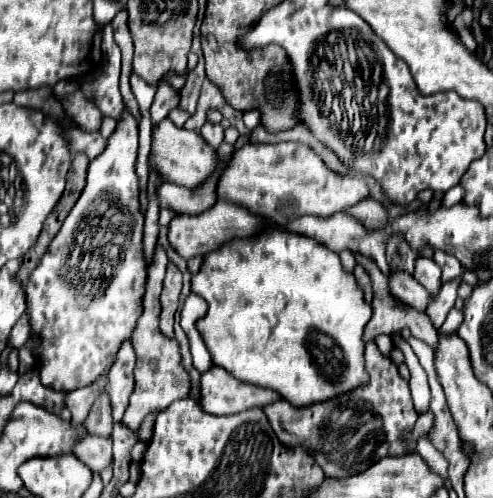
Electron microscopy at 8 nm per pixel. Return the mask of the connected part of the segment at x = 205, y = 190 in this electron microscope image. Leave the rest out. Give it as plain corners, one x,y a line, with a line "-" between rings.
218,167
209,178
194,188
162,180
156,192
160,208
168,208
178,214
200,214
208,210
216,202
216,185
220,175
221,167

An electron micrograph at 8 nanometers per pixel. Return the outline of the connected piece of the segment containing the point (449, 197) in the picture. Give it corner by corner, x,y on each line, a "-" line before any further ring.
454,186
450,192
444,194
442,206
454,206
454,204
458,204
462,200
462,196
464,196
464,190
460,186

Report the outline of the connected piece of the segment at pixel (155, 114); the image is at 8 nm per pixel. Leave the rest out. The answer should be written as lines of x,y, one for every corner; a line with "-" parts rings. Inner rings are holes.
160,80
154,102
152,102
152,110
150,110
152,122
158,122
158,120
166,118
170,114
170,110
178,108
178,104
180,104
180,92
172,84

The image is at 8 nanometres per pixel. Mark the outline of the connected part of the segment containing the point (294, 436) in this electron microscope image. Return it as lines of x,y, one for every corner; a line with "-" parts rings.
376,342
366,344
364,364
368,384
346,392
346,396
334,396
334,400
310,404
310,408
294,408
288,400
278,400
264,408
282,444
302,444
310,448
310,454
326,478
356,476
386,456
406,456
410,452
404,434
414,430
418,414
410,400
408,382
402,380
396,364
378,350

